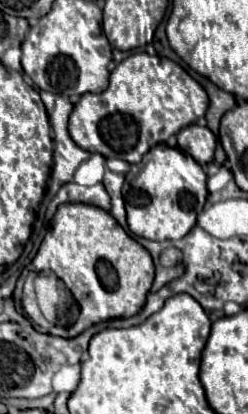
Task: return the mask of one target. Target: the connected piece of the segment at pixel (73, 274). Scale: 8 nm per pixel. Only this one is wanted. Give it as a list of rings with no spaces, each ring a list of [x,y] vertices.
[[[62,204],[56,210],[32,264],[40,272],[54,272],[80,306],[80,316],[74,324],[48,328],[50,334],[62,338],[74,338],[104,320],[138,314],[154,280],[154,264],[148,250],[132,240],[114,216],[90,204]]]

